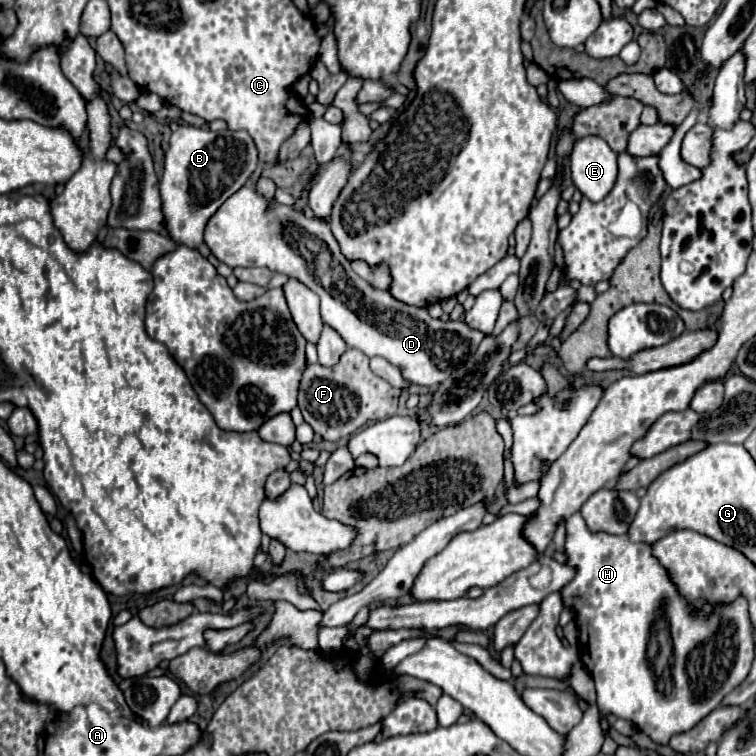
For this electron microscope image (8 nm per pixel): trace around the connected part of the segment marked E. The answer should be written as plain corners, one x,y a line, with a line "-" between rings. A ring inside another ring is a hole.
584,136
574,142
568,156
572,182
592,202
602,200
616,182
616,152
600,136

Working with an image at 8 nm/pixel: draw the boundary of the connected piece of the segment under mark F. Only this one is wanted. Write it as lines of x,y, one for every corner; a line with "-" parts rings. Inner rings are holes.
348,348
332,368
324,368
322,364
306,366
298,388
298,408
318,436
336,442
354,434
368,420
378,422
396,416
400,392
400,388
394,388
370,370
368,358
360,350

